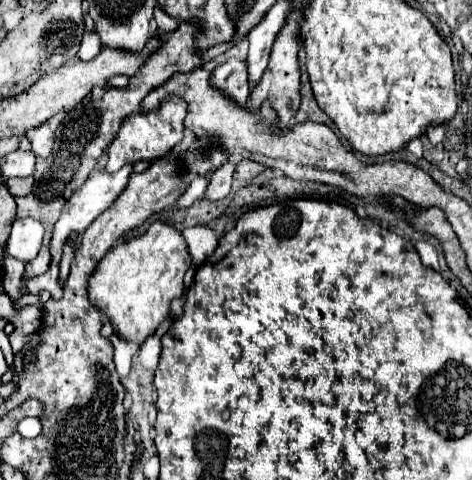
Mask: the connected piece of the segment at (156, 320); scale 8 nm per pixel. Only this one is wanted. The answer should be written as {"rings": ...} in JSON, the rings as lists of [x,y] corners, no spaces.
{"rings":[[[153,222],[141,238],[117,244],[113,250],[109,250],[109,254],[105,254],[105,258],[93,272],[93,278],[89,278],[89,302],[107,316],[107,320],[113,326],[113,332],[119,338],[141,346],[171,314],[171,302],[183,294],[183,276],[189,270],[189,266],[191,258],[181,232],[175,230],[171,224]]]}

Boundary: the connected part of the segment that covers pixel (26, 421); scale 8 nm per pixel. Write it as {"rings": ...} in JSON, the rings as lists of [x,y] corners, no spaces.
{"rings":[[[23,418],[17,424],[17,432],[23,434],[25,438],[35,438],[41,434],[41,422],[37,418]]]}

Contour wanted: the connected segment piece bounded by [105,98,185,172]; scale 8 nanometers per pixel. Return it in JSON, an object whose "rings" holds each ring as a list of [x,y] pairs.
{"rings":[[[169,98],[169,102],[161,102],[161,106],[157,110],[149,110],[149,114],[141,112],[129,114],[127,118],[123,118],[117,136],[107,148],[109,162],[105,170],[115,172],[127,162],[153,160],[165,156],[177,142],[183,140],[183,120],[185,120],[185,102],[181,102],[181,98]]]}

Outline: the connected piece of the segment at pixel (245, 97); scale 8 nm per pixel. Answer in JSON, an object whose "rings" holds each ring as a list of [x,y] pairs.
{"rings":[[[231,58],[225,64],[217,66],[211,74],[211,86],[223,90],[223,94],[233,100],[237,106],[249,106],[249,82],[247,82],[247,62]]]}

